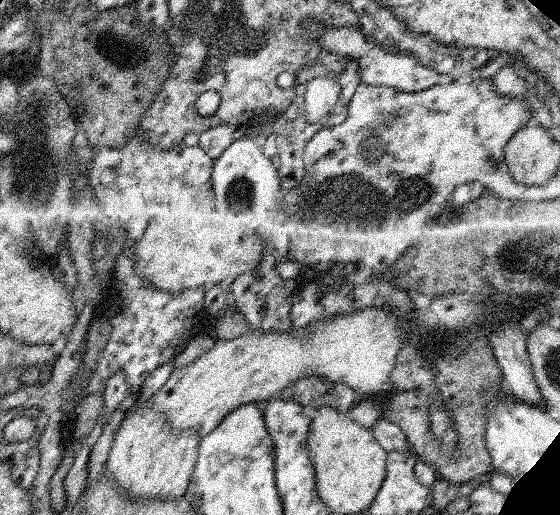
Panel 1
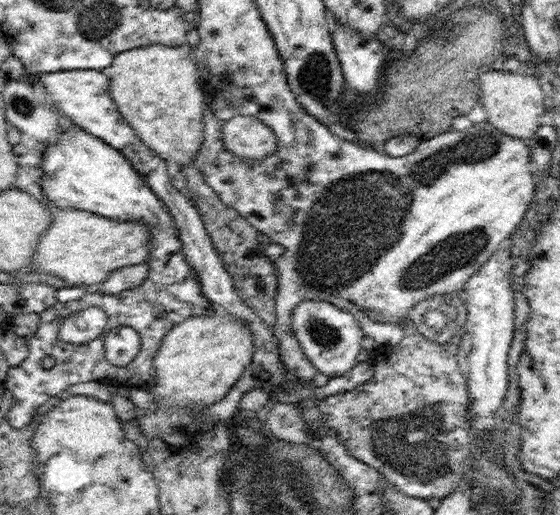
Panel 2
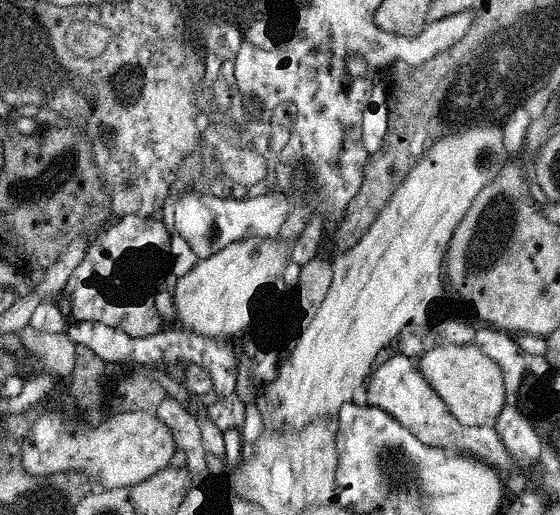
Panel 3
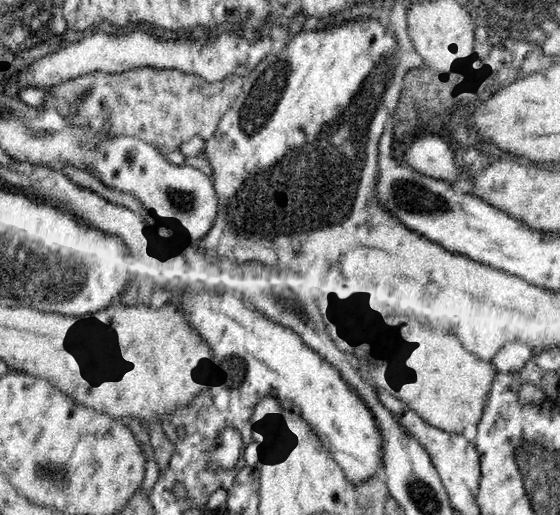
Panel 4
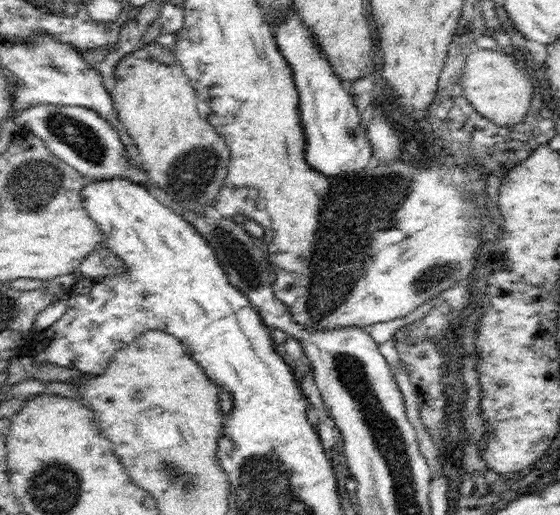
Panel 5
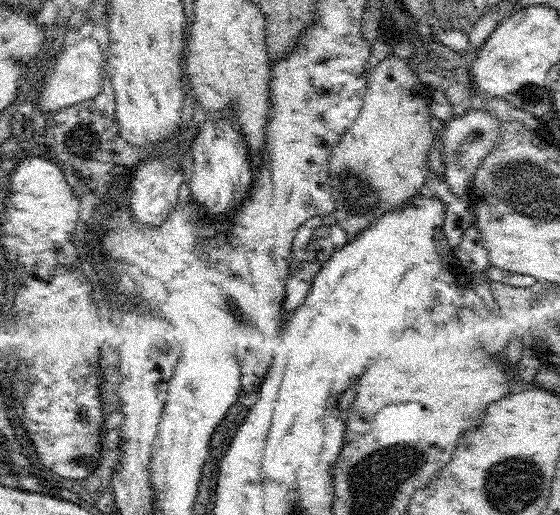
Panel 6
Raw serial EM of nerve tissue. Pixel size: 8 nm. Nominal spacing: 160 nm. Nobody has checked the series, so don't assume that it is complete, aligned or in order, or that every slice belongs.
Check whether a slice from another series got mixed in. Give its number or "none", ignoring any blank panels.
none

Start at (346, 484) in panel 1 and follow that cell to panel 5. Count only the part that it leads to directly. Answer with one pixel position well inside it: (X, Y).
(182, 154)

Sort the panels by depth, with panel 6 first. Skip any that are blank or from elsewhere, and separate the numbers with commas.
6, 5, 4, 2, 1, 3

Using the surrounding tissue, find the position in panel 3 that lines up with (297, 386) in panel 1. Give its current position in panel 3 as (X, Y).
(370, 349)

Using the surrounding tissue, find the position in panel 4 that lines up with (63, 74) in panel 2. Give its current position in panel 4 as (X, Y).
(467, 478)

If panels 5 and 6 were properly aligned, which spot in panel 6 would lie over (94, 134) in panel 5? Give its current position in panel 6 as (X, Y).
(460, 135)

